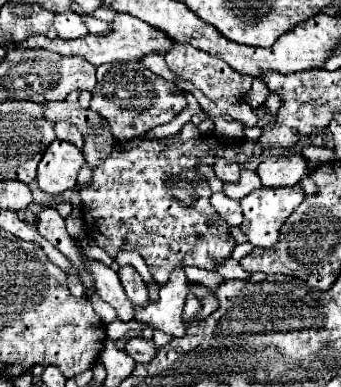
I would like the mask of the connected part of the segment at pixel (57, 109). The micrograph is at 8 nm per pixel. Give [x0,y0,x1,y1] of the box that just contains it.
[44,100,115,170]

